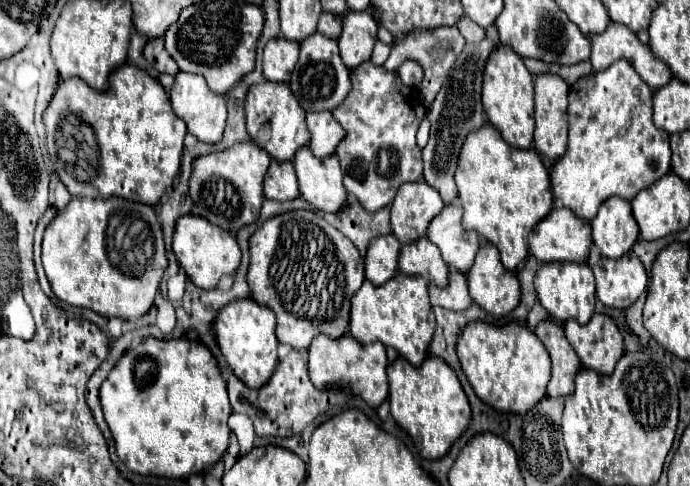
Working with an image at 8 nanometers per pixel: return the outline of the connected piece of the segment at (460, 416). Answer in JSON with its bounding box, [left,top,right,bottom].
[388,356,472,460]

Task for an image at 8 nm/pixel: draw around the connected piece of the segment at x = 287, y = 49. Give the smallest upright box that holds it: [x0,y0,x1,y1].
[264,36,300,82]

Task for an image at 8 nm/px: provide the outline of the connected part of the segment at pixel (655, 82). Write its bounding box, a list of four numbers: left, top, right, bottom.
[590,22,672,88]

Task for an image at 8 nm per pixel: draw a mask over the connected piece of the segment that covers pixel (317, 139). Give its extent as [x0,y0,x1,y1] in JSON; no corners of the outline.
[306,112,346,158]

